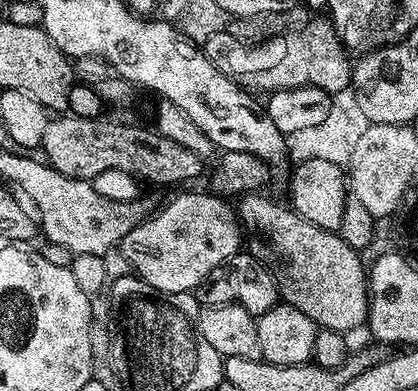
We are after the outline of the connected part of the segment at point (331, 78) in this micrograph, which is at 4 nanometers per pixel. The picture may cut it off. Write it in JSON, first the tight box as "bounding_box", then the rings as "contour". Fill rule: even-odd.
{"bounding_box":[254,19,353,94],"contour":[[[309,19],[308,32],[288,48],[288,56],[272,68],[272,72],[264,72],[264,76],[257,76],[254,84],[271,94],[283,88],[301,88],[302,86],[314,86],[318,90],[326,90],[330,94],[337,94],[343,88],[347,89],[352,83],[353,61],[343,44],[340,43],[338,34],[334,30],[331,19],[324,20]],[[348,59],[350,59],[348,61]]]}

